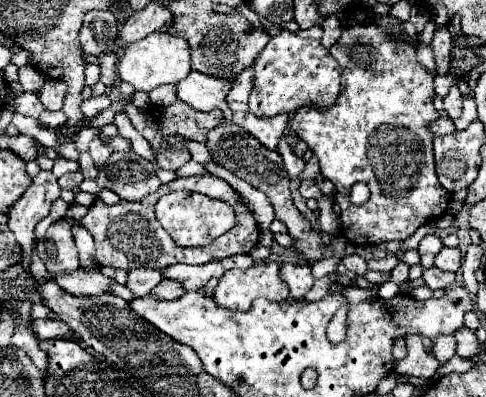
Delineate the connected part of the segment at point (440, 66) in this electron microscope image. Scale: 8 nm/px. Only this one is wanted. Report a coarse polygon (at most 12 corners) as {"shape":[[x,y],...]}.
{"shape":[[439,26],[431,50],[437,74],[449,74],[451,34]]}

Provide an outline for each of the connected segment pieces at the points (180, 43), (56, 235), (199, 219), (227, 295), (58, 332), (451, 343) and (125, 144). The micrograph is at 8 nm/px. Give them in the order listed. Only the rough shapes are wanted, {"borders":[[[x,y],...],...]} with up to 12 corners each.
{"borders":[[[153,32],[125,48],[119,76],[135,90],[177,84],[189,44]],[[67,220],[49,226],[37,256],[53,276],[79,268]],[[171,192],[155,216],[179,246],[207,246],[233,228],[229,204]],[[277,262],[227,270],[213,292],[221,308],[247,312],[255,298],[289,298]],[[57,318],[33,322],[39,340],[71,338],[69,326]],[[455,336],[433,340],[433,352],[439,366],[455,356]],[[123,136],[105,138],[111,152],[131,150],[131,140]]]}

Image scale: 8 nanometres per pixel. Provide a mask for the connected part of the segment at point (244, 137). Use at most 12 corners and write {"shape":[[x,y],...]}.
{"shape":[[231,120],[209,132],[215,164],[267,194],[275,218],[321,258],[321,236],[295,208],[279,152]]}

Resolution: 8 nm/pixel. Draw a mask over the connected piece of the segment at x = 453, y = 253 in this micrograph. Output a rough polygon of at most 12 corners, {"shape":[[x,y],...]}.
{"shape":[[443,248],[435,258],[441,270],[457,272],[463,254],[459,248]]}

